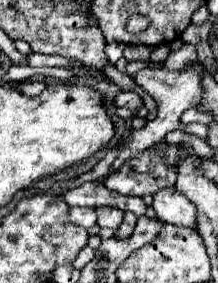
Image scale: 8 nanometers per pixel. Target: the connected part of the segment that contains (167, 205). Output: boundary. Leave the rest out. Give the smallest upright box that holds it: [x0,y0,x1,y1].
[153,188,195,230]

